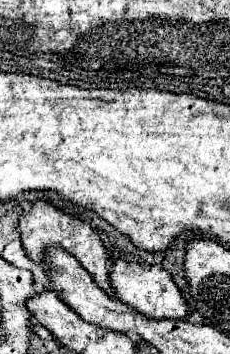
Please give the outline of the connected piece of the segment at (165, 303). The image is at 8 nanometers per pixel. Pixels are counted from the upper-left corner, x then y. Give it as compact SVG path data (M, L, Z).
M117 260L113 270L111 270L111 284L115 288L115 294L121 302L125 302L127 306L135 308L137 312L141 312L145 318L151 320L159 320L159 318L177 318L177 320L187 320L189 316L189 304L183 298L181 290L177 288L177 284L173 282L171 274L161 266L139 266L135 262L125 262L125 260Z

